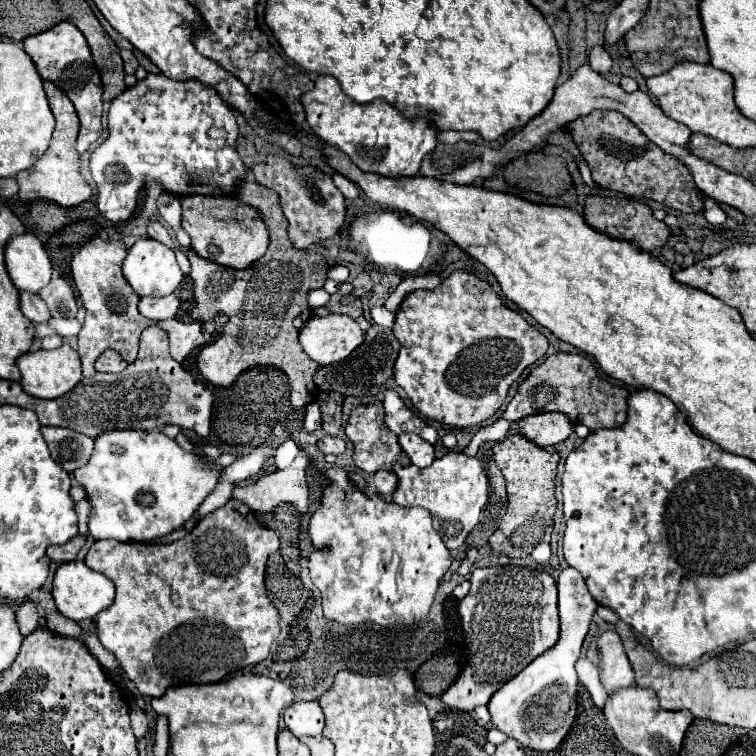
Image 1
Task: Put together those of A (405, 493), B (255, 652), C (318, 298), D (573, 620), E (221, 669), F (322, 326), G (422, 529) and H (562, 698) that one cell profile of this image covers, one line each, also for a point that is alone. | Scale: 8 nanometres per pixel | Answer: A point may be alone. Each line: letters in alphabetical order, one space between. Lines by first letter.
A
B E
C
D H
F
G

